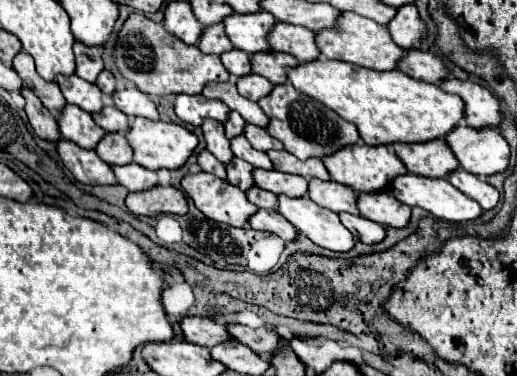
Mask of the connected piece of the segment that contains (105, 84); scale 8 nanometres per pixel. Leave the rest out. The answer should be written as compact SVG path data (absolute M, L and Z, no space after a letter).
M102 71L98 81L96 81L96 85L102 89L104 95L110 97L114 93L114 89L116 89L116 79L114 79L114 75L110 71Z

